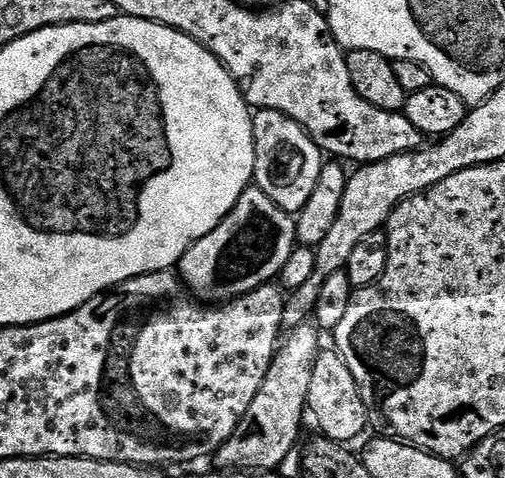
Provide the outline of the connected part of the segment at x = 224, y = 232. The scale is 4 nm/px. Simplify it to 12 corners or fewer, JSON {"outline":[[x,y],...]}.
{"outline":[[249,187],[177,266],[192,298],[274,282],[295,217]]}

